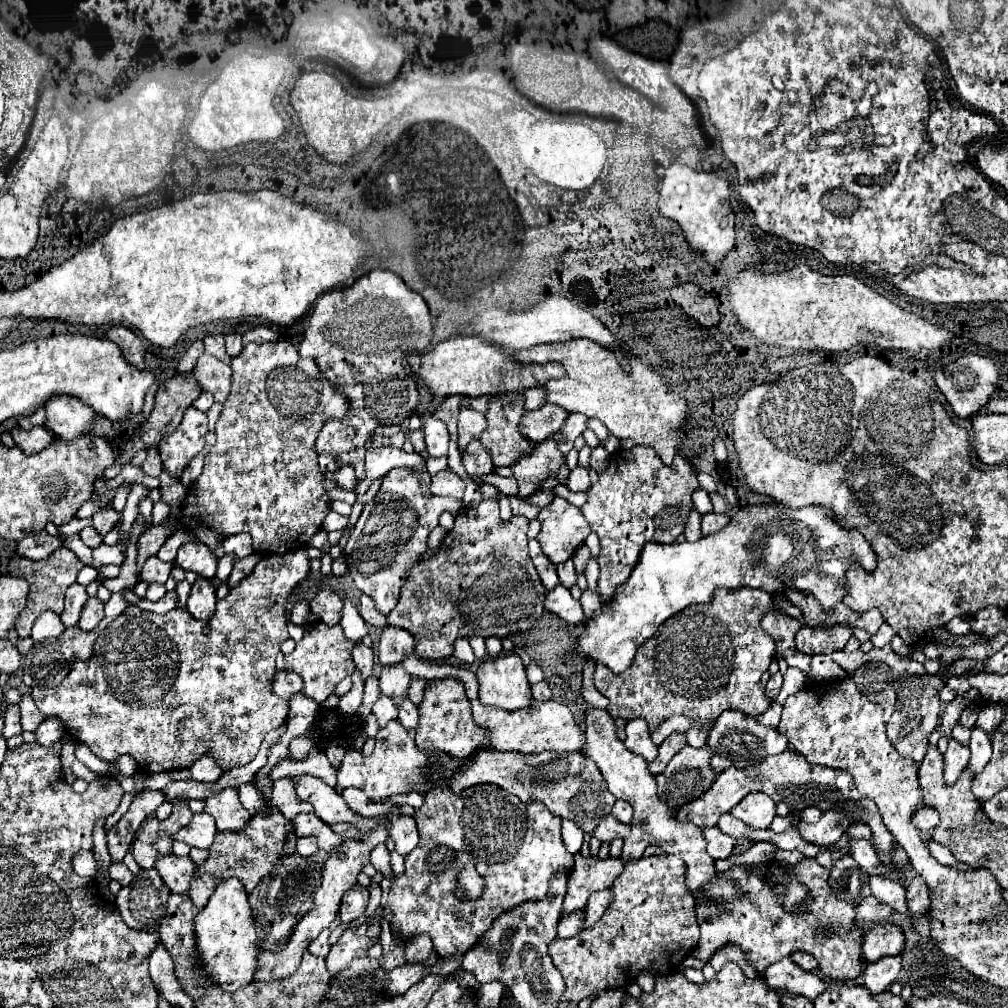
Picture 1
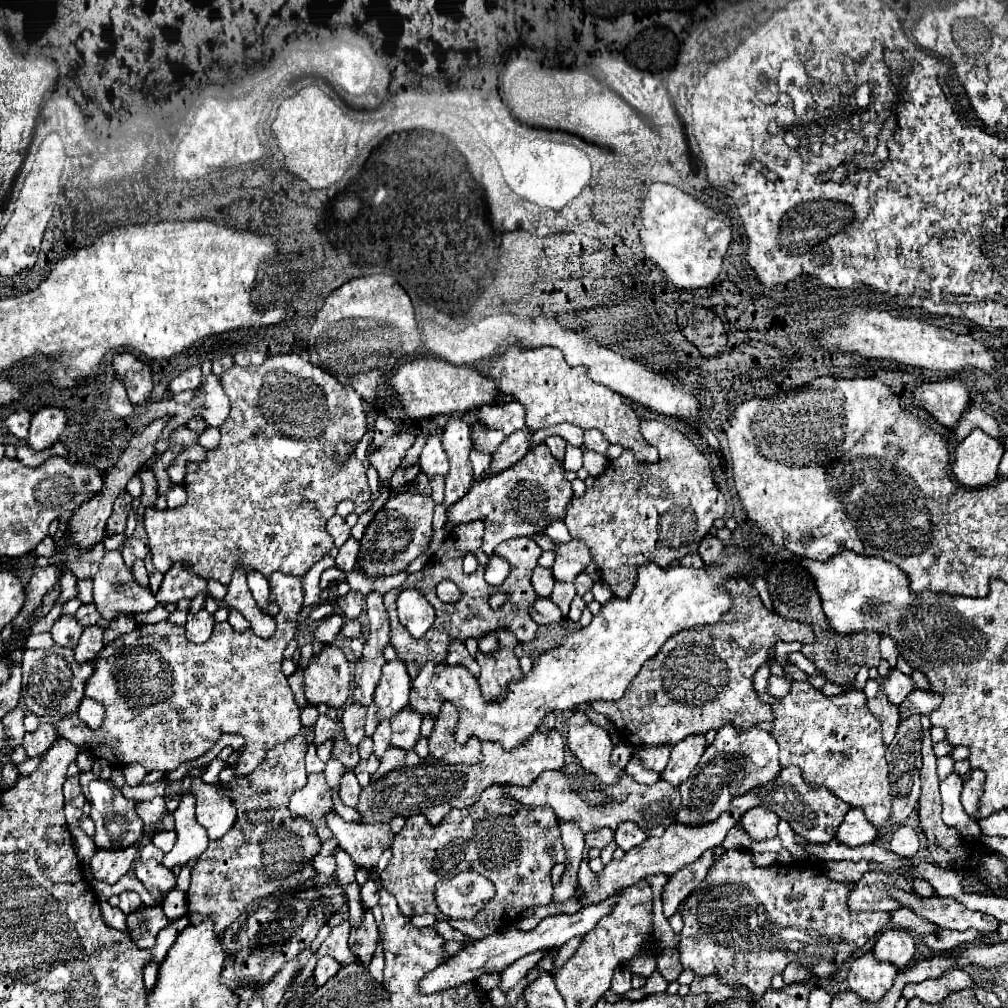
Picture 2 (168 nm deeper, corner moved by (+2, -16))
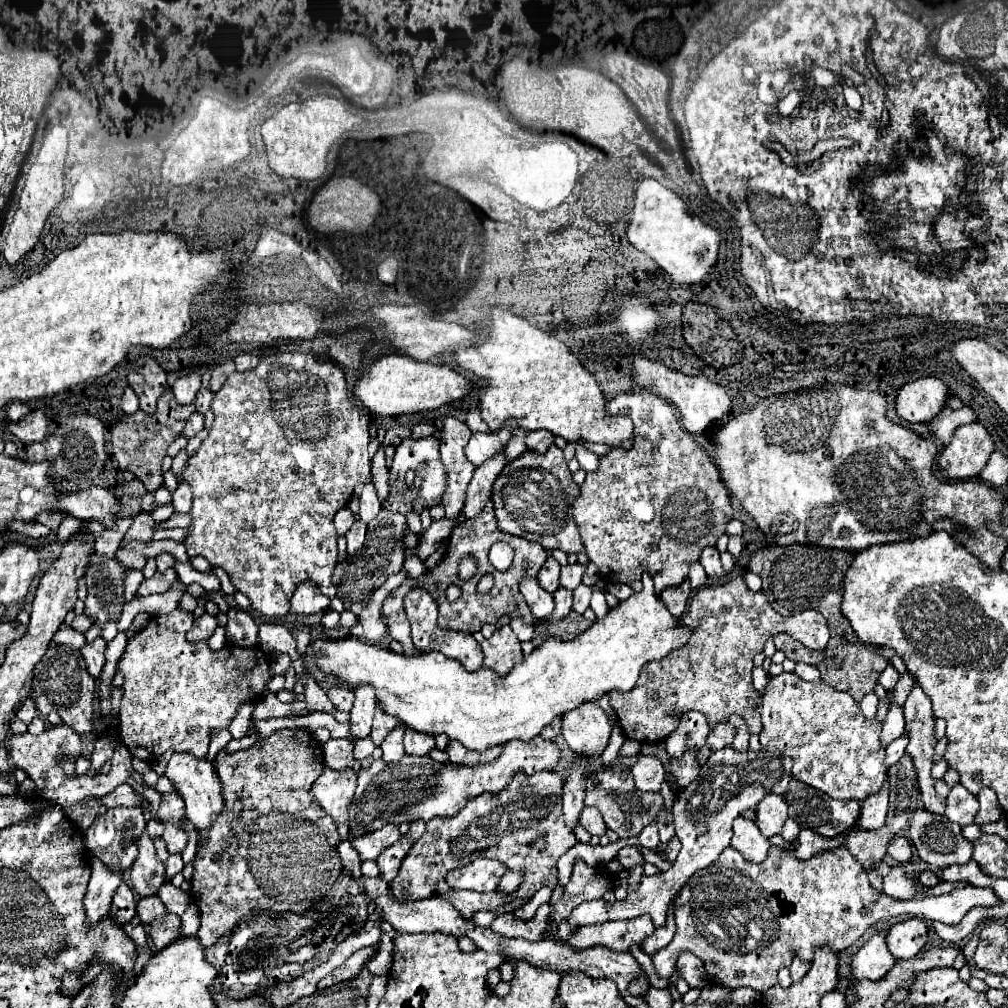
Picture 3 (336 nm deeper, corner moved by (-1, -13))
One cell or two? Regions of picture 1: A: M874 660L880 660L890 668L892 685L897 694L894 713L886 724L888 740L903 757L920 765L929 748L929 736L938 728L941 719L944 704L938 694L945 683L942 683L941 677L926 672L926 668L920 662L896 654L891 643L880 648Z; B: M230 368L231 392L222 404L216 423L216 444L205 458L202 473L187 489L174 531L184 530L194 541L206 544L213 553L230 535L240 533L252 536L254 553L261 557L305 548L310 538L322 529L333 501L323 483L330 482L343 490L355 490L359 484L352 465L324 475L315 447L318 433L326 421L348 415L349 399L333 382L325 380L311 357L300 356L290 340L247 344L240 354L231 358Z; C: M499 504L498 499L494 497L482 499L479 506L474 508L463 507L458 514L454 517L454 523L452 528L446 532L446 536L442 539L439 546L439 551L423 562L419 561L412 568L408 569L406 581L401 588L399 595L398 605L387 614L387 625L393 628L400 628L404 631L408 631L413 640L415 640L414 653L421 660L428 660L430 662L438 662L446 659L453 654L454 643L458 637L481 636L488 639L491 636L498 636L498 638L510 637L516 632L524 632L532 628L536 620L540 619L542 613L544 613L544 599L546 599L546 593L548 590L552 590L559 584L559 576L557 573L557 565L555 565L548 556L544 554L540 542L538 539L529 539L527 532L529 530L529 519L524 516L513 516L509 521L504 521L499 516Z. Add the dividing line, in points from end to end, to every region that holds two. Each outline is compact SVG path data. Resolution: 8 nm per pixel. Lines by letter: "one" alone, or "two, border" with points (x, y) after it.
A: one
B: one
C: two, border (529, 539), (528, 555), (546, 591)

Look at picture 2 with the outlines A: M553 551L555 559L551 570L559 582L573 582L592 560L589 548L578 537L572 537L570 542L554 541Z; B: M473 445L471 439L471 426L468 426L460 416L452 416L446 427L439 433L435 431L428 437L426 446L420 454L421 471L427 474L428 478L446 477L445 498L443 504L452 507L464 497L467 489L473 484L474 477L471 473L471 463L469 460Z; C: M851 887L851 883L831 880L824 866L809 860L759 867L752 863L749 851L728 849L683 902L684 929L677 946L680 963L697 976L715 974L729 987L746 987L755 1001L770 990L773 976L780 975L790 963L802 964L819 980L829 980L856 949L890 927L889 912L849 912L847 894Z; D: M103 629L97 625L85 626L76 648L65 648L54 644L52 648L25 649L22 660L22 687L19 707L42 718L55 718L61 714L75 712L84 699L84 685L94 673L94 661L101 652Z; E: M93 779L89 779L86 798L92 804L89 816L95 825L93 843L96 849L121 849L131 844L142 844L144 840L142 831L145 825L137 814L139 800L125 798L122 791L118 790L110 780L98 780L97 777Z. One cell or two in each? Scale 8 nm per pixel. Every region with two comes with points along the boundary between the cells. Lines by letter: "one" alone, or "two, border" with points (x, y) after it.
A: one
B: two, border (439, 432), (442, 447), (448, 459), (446, 476)
C: one
D: two, border (74, 649), (73, 655), (78, 662), (87, 659), (93, 661)
E: one

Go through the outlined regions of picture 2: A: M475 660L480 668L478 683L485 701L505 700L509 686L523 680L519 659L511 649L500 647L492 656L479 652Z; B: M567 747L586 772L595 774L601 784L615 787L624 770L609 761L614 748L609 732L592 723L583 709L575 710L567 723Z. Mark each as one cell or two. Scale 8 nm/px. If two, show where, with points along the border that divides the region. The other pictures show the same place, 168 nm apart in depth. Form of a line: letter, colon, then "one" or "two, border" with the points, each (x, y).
A: one
B: one

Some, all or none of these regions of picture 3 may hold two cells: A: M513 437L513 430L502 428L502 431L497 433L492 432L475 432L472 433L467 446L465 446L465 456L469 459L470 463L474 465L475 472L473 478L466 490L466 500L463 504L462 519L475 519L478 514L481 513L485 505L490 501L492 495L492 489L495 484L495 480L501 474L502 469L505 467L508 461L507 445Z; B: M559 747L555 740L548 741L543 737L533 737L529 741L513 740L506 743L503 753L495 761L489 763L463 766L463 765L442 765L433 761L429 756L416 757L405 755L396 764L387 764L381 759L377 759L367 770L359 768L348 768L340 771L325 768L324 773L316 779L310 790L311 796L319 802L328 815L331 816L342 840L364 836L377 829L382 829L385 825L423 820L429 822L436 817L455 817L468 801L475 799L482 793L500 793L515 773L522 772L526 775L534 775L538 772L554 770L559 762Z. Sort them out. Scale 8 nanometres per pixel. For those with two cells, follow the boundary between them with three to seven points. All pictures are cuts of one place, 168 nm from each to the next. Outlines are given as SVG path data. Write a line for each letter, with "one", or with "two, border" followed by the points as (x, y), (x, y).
A: two, border (506, 452), (498, 452), (475, 468)
B: two, border (357, 769), (356, 786), (347, 809), (348, 835), (350, 837)

